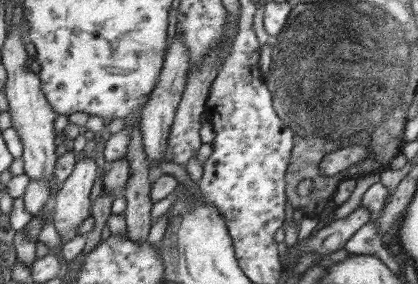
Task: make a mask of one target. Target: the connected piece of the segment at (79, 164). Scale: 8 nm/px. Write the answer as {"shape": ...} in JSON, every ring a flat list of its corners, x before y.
{"shape":[[77,158,73,172,55,195,53,224,63,244,80,235,77,228,91,214,91,190,98,178,97,168,93,158]]}

